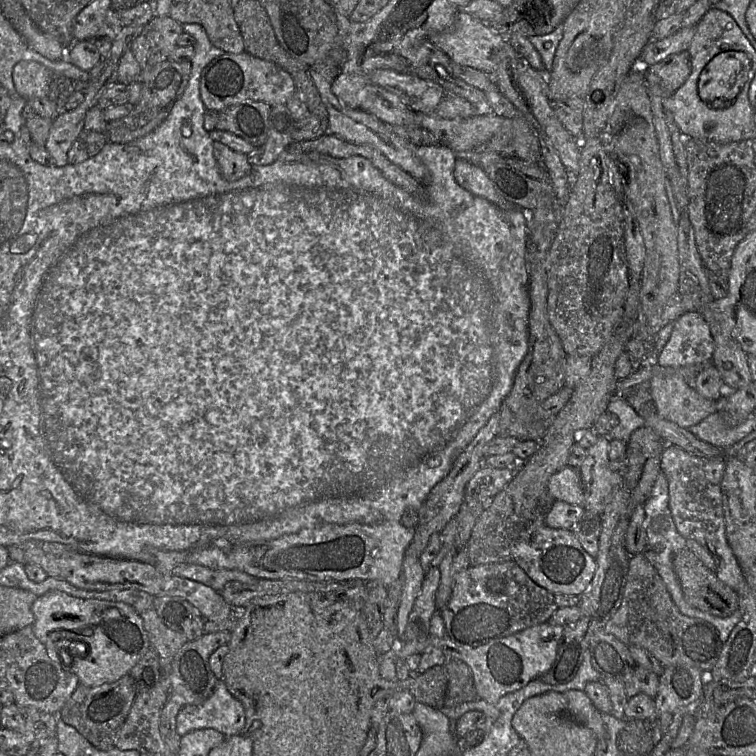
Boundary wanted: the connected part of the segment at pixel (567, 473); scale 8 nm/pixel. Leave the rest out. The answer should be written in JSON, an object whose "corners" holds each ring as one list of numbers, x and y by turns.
{"corners":[[566,466,553,474,548,489,555,500,584,506,585,496,579,469]]}

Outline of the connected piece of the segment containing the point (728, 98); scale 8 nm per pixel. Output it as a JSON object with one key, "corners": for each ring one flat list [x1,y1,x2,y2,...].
{"corners":[[723,51,717,54,703,69,699,81,700,98,715,109,724,108,741,92,751,68,751,59,743,51]]}

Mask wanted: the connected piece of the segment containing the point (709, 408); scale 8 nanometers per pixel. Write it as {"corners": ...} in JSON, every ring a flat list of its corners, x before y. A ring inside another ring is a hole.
{"corners":[[677,374,655,375,650,380,650,393,661,417,687,429,722,411,727,397,721,396,718,400,705,398]]}

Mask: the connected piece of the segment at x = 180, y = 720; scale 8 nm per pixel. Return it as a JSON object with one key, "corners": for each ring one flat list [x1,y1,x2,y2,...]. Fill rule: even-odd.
{"corners":[[218,679,211,696,198,705,183,706,176,717,176,732,183,736,198,729,215,729,225,737,238,735,245,726,242,703]]}

